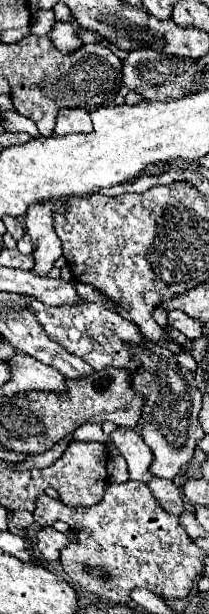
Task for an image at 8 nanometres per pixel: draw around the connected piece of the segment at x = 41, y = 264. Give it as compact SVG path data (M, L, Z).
M45 201L31 205L25 215L25 227L35 247L33 273L39 277L45 277L51 271L53 263L61 257L61 241L53 229L53 213L61 209L61 201Z

